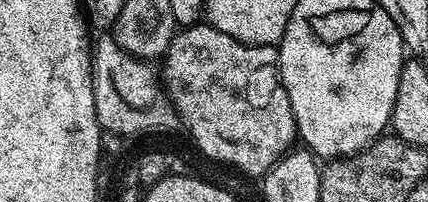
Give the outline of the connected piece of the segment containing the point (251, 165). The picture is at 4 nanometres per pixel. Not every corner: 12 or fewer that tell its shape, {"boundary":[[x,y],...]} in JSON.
{"boundary":[[179,29],[160,78],[199,152],[264,176],[295,145],[273,46]]}

